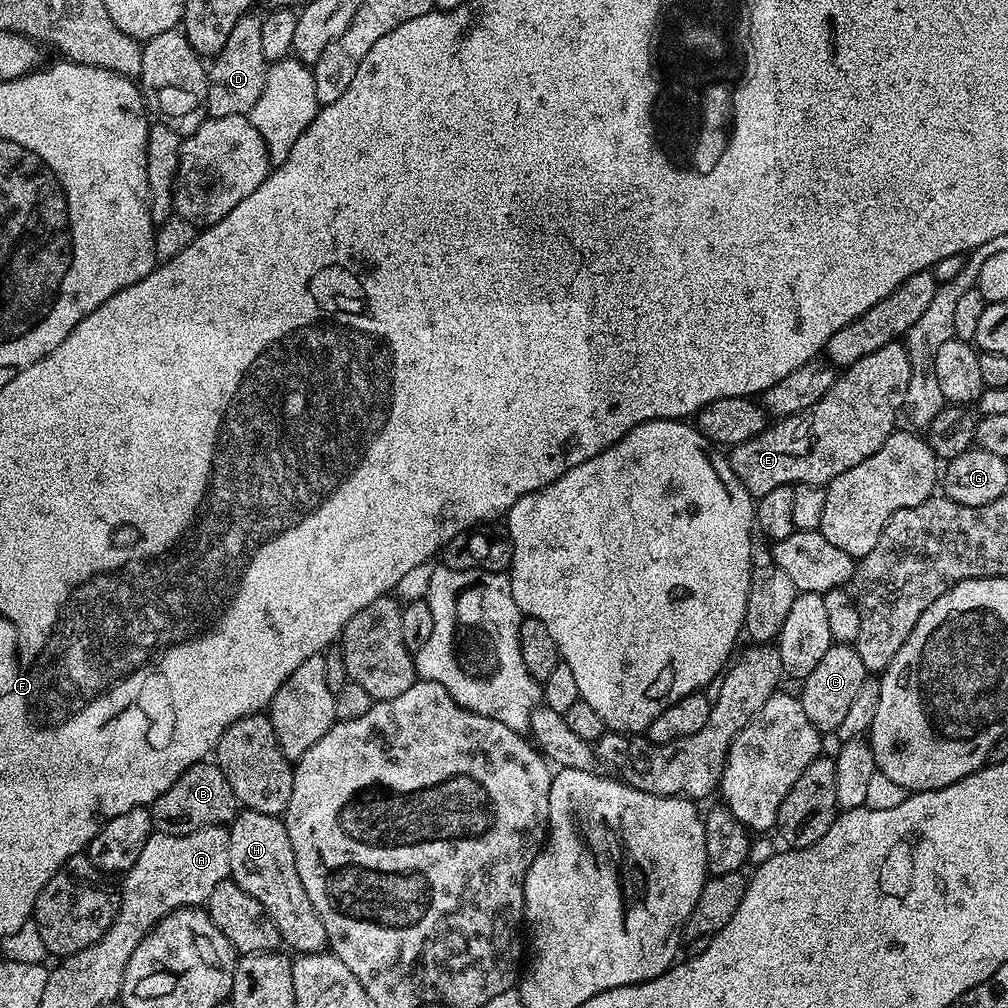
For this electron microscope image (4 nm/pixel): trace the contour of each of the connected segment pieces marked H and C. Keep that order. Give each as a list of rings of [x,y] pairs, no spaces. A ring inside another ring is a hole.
[[[240,810],[228,828],[228,849],[230,850],[229,877],[250,898],[258,898],[274,918],[278,934],[285,945],[293,948],[293,953],[323,952],[328,948],[326,926],[298,878],[298,866],[294,862],[294,846],[290,846],[290,834],[280,816],[261,812]]]
[[[833,642],[830,650],[822,654],[818,666],[814,666],[814,670],[810,670],[808,677],[799,685],[798,699],[802,702],[802,710],[806,710],[806,718],[810,718],[821,734],[835,733],[842,726],[842,718],[846,718],[862,682],[869,678],[870,674],[866,666],[862,666],[862,658],[858,658],[856,647]]]

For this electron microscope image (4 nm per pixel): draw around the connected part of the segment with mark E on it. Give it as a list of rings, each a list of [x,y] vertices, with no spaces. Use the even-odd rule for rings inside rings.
[[[897,342],[882,346],[882,350],[874,350],[874,354],[866,354],[866,358],[858,358],[858,362],[854,362],[849,368],[843,369],[842,375],[836,379],[834,386],[830,386],[830,390],[821,398],[814,406],[810,406],[805,412],[800,412],[797,416],[785,416],[777,419],[773,426],[765,427],[763,432],[759,432],[754,438],[750,438],[746,442],[735,445],[727,453],[728,462],[731,464],[734,474],[742,482],[742,486],[746,486],[746,490],[754,498],[759,498],[770,494],[770,490],[774,490],[778,486],[798,485],[798,484],[818,484],[827,486],[834,478],[838,478],[838,474],[846,474],[846,470],[858,466],[858,462],[866,462],[866,458],[870,458],[870,454],[874,454],[878,450],[878,446],[882,446],[882,442],[886,442],[886,438],[890,438],[890,434],[897,431],[896,415],[901,415],[902,409],[905,407],[904,399],[906,398],[906,386],[910,382],[910,358],[908,357],[908,349],[903,343]]]

